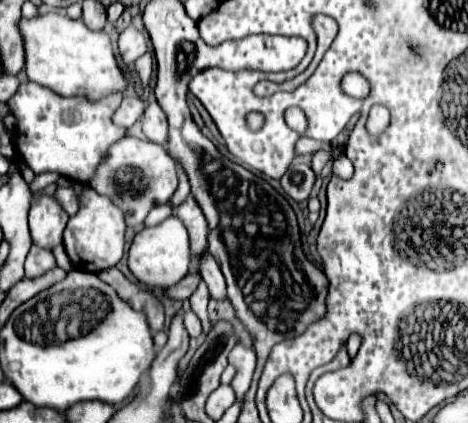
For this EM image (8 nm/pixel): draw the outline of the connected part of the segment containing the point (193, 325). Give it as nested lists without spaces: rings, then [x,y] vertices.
[[[193,311],[185,313],[185,329],[191,337],[199,337],[201,335],[201,321],[197,319],[197,315],[193,315]]]

